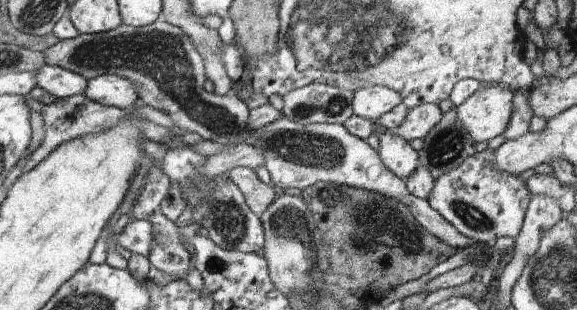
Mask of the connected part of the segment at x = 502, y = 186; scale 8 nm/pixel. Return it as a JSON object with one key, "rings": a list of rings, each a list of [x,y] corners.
{"rings":[[[485,149],[474,153],[462,162],[462,166],[444,174],[436,181],[429,201],[454,226],[466,236],[480,242],[493,244],[501,236],[517,237],[525,222],[533,193],[526,186],[522,175],[503,173],[493,167],[495,150]]]}

